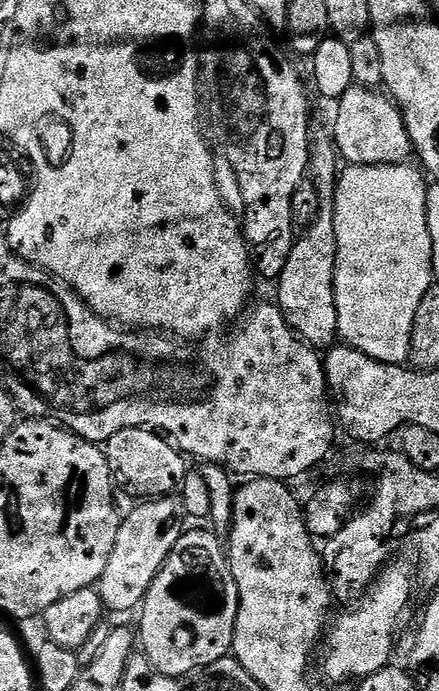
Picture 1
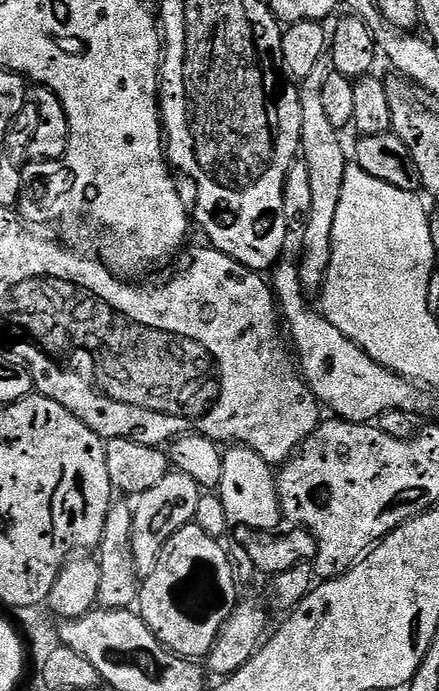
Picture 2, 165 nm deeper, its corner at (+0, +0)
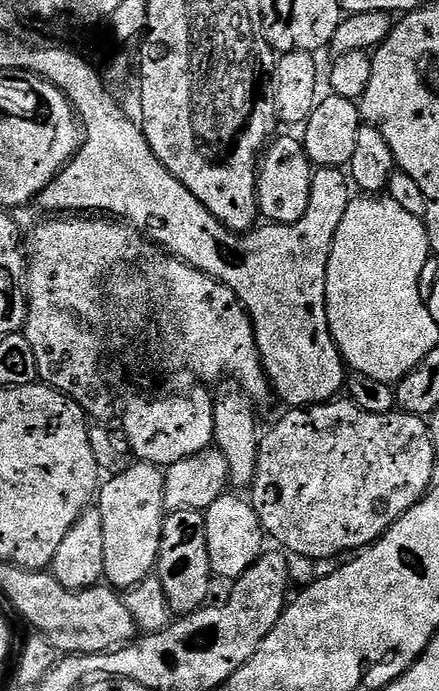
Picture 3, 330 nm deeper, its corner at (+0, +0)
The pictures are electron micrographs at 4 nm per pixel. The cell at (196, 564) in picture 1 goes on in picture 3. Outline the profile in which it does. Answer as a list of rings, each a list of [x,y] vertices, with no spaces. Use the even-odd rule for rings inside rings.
[[[178,510],[165,515],[156,572],[162,582],[162,590],[168,599],[168,606],[173,613],[187,614],[205,607],[207,600],[204,599],[212,588],[214,573],[210,566],[210,550],[206,542],[204,512]]]

